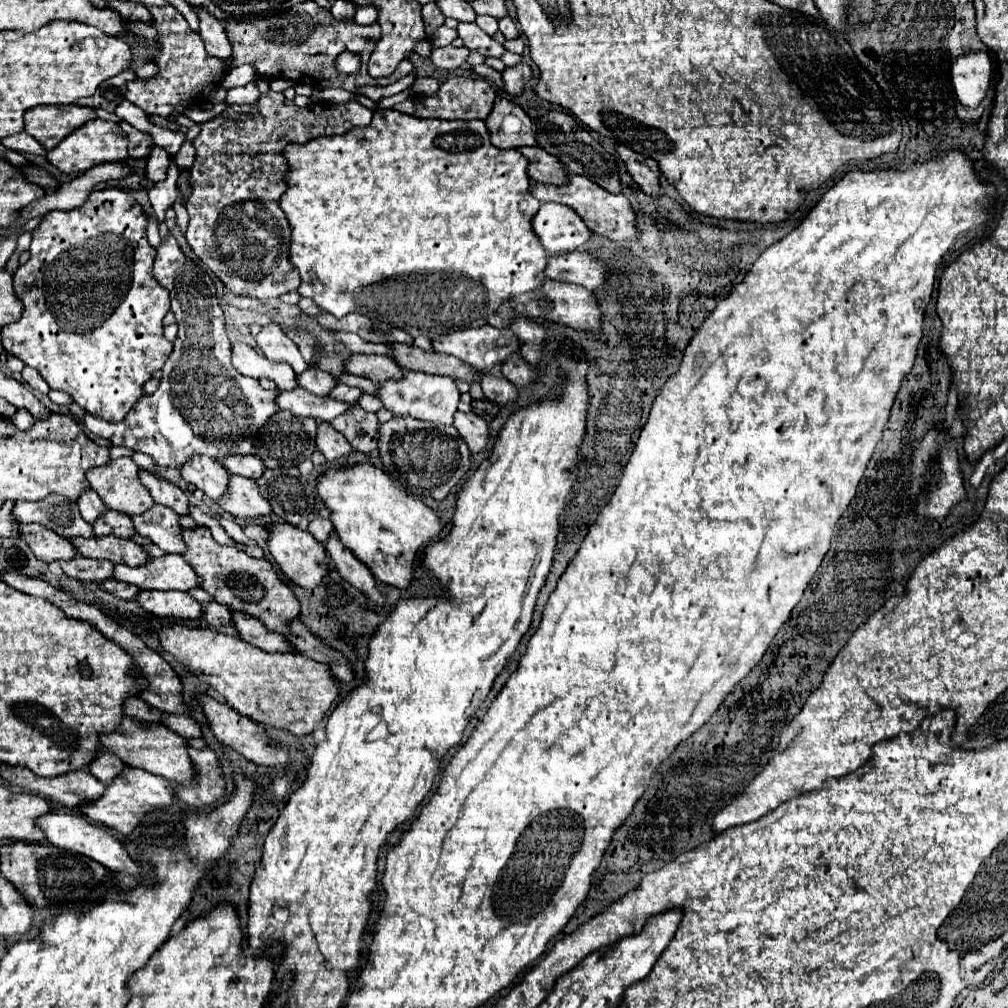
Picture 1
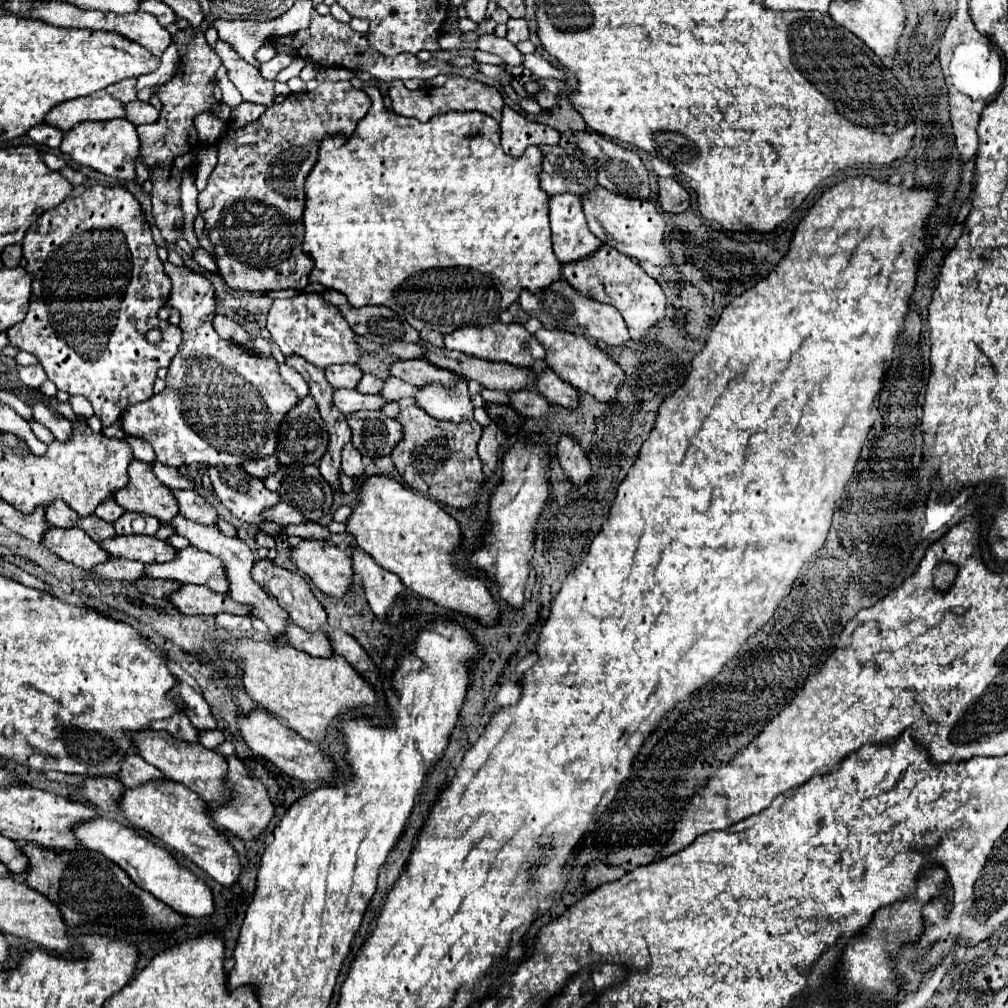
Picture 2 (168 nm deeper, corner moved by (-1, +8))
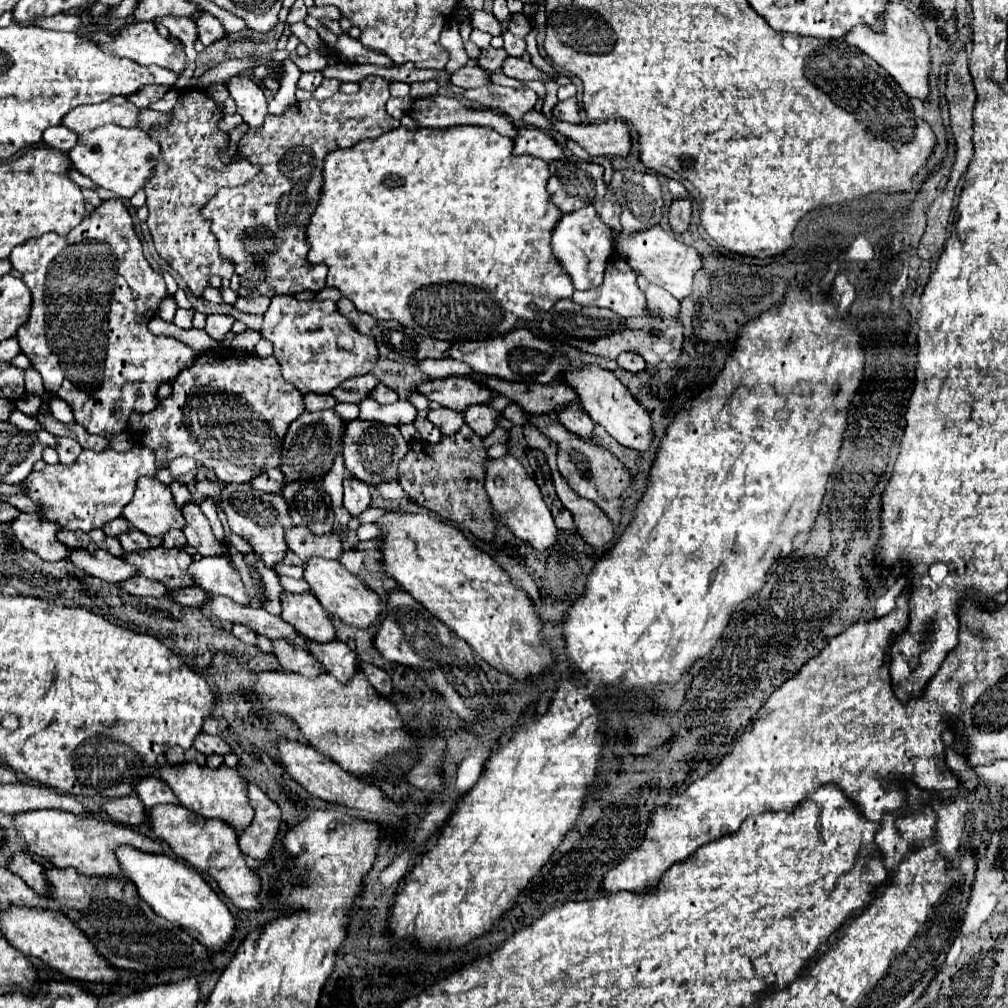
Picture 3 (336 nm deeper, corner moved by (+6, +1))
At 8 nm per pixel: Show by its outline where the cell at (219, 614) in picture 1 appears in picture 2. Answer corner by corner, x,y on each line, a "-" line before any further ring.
218,614
216,616
216,624
226,628
226,630
250,630
250,618
244,616
234,616
234,614

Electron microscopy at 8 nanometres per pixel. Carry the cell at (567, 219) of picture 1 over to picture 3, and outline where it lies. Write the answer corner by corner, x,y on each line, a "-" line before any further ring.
587,205
587,207
581,207
579,211
565,213
557,221
557,225
553,229
553,237
551,237
551,247
553,247
555,259
559,261
563,271
571,277
575,289
587,291
587,289
597,287
603,281
603,271
607,265
607,259
613,253
613,233
597,217
595,207

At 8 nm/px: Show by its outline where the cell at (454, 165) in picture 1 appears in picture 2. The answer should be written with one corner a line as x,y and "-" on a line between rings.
370,82
362,88
372,96
372,108
362,120
350,140
340,140
340,136
326,138
320,144
320,160
310,172
304,188
306,188
306,210
304,210
304,252
314,258
314,270
310,274
310,282
320,282
330,290
342,292
354,308
362,308
368,304
394,308
412,328
432,328
442,334
450,334
464,326
488,326
498,320
502,310
518,300
520,292
528,288
530,292
538,292
562,276
562,262
552,252
550,240
550,224
548,224
548,194
542,192
538,174
542,172
542,152
538,146
526,148
526,156
512,158
502,152
498,122
482,112
448,112
442,116
434,116
428,122
410,120
392,112
386,112
382,106
382,94

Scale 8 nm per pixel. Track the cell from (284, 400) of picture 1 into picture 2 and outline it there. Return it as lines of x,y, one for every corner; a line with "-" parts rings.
334,390
334,404
342,414
350,414
350,412
358,412
358,410
382,410
388,400
382,398
380,394
374,396
366,396
360,394
358,390

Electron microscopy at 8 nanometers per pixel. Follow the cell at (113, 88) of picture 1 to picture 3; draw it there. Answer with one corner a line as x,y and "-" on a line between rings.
147,85
147,87
141,87
139,91
135,91
133,95
127,95
127,99
137,107
147,107
147,105
155,103
157,99
161,99
165,91
169,91
167,85

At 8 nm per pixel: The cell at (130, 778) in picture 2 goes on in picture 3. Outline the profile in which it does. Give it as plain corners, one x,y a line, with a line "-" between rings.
141,777
133,783
133,791
143,801
145,807
159,805
159,803
177,803
177,797
171,793
165,781
157,777

